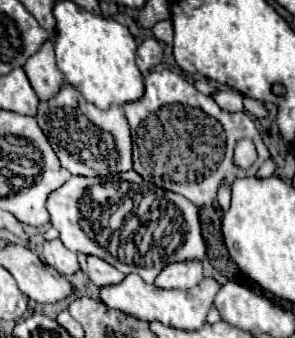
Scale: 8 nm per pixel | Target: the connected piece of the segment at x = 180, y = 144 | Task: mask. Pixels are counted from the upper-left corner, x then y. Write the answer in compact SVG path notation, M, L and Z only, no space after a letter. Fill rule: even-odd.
M154 69L144 79L146 93L140 101L124 105L126 119L132 129L134 139L134 171L146 181L156 183L166 191L184 195L198 207L208 207L216 203L218 187L232 187L236 177L252 177L260 165L270 159L270 153L246 113L222 111L214 99L202 95L192 83L170 69ZM172 121L184 123L182 135L174 129ZM240 137L248 137L256 143L258 161L248 169L236 169L232 165L232 149Z

